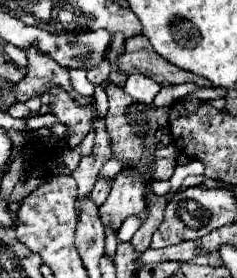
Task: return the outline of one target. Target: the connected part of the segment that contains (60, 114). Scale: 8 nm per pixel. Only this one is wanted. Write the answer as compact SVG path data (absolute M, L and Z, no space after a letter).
M54 85L50 87L50 105L52 105L52 113L58 117L60 123L64 123L66 127L70 127L70 137L68 137L68 147L76 147L84 137L86 133L90 131L90 125L92 125L92 105L78 105L74 101L74 97Z

